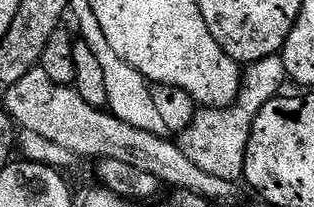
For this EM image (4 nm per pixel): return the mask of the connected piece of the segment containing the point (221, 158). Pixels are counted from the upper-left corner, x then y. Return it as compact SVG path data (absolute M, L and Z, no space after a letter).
M282 55L261 58L257 62L246 65L236 100L228 108L200 107L196 111L192 124L178 137L177 143L185 158L189 158L189 162L193 162L201 170L214 174L217 178L240 181L253 122L259 111L284 91L283 84L287 83L287 71L283 65Z

